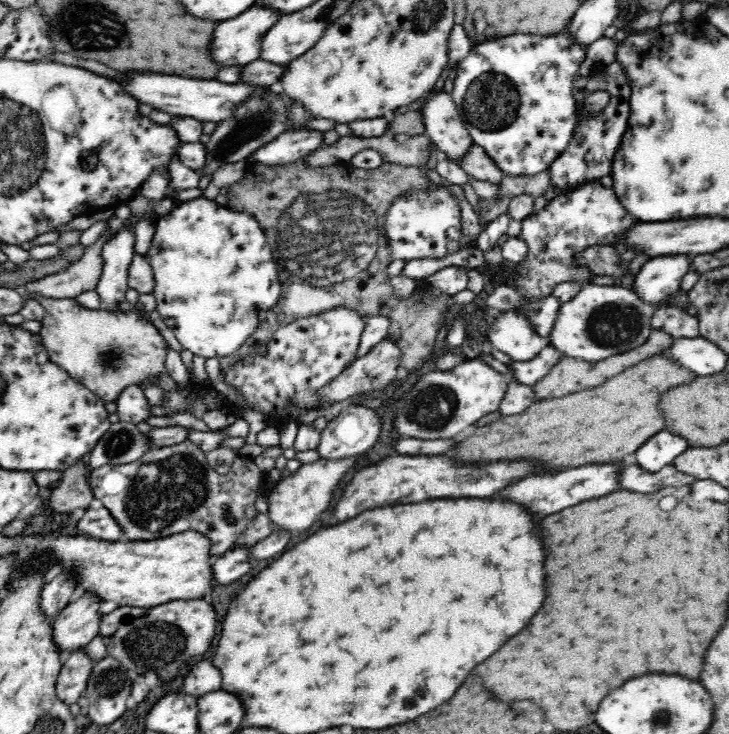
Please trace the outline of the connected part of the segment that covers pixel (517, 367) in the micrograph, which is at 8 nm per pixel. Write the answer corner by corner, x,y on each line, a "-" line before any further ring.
548,344
540,350
538,356
530,360
512,361
509,364
515,376
513,380
533,387
562,357
563,354
559,350

